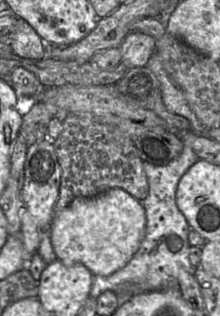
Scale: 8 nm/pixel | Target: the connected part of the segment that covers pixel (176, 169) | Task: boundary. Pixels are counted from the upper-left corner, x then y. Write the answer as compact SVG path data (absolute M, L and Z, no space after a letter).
M184 143L182 152L166 165L155 165L143 161L147 175L149 192L143 206L146 214L145 235L141 245L129 262L119 270L106 276L94 276L90 297L97 299L104 291L112 290L117 295L149 292L159 289L178 289L178 272L185 270L191 274L196 268L189 259L190 243L188 233L191 230L184 214L176 203L176 190L180 178L198 159L194 150Z

